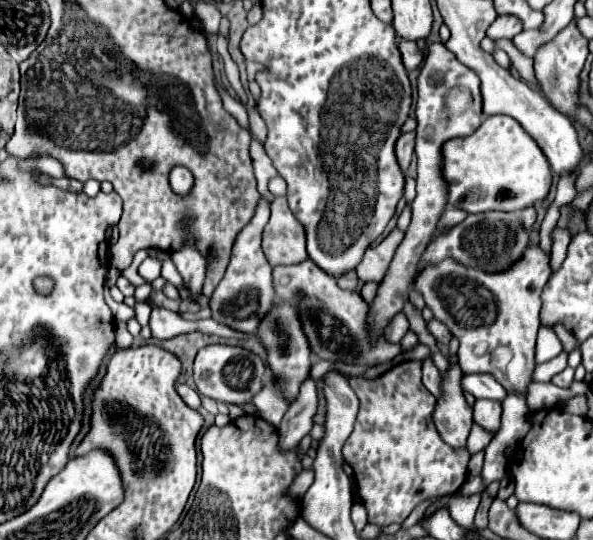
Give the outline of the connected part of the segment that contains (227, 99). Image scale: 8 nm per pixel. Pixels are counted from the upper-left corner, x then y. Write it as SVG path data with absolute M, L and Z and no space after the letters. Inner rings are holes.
M217 85L217 89L219 89L219 93L221 93L221 99L223 99L223 105L227 107L227 111L229 111L233 117L237 117L237 121L239 121L243 127L247 127L247 129L249 129L245 107L243 107L237 99L231 99L231 95L227 95L227 91L223 91L219 85Z

